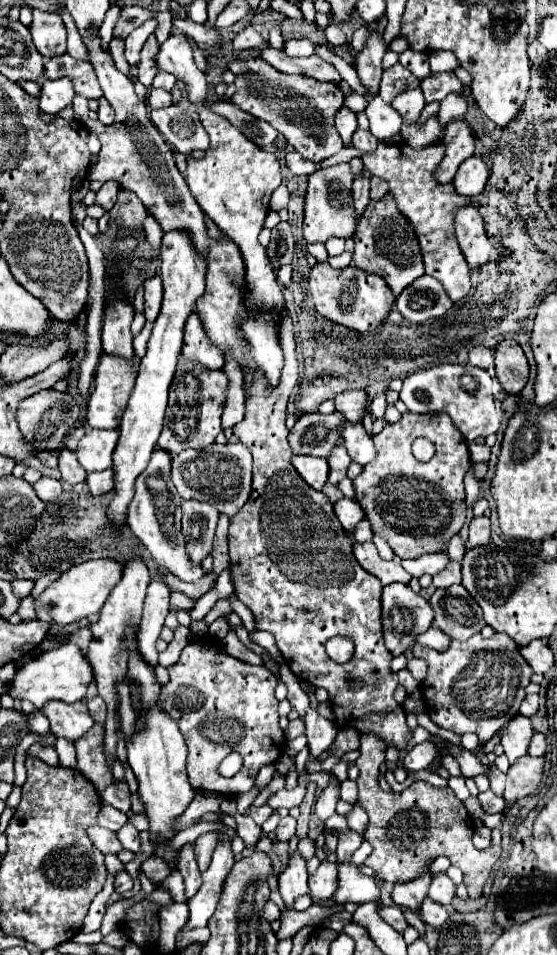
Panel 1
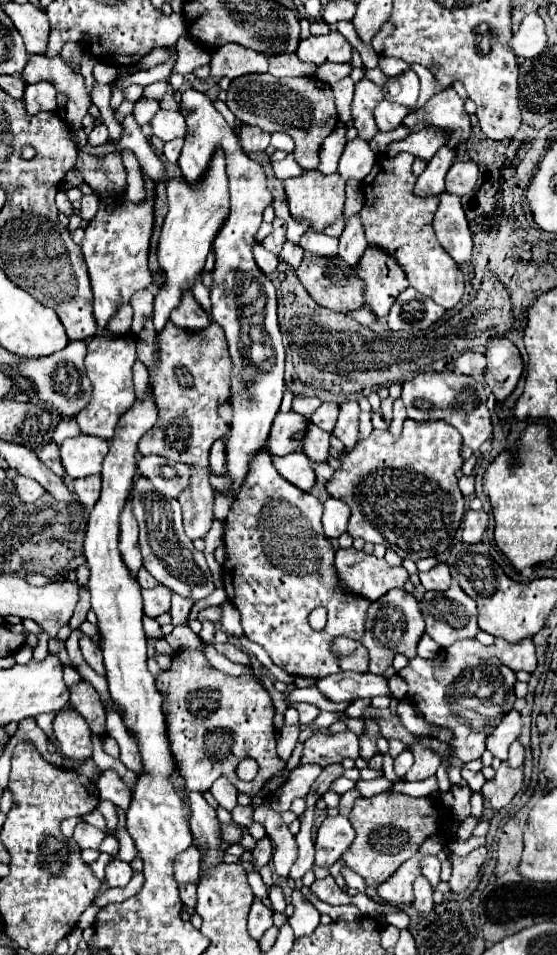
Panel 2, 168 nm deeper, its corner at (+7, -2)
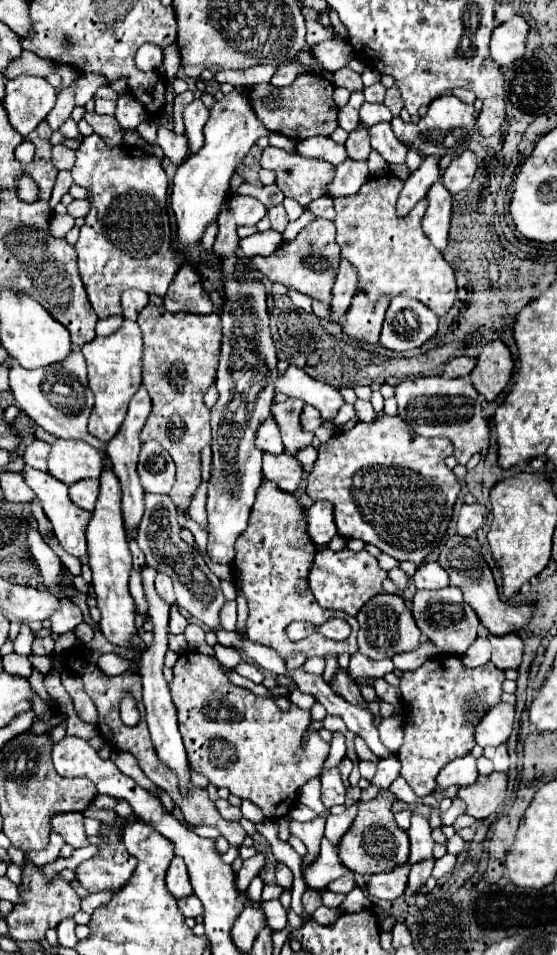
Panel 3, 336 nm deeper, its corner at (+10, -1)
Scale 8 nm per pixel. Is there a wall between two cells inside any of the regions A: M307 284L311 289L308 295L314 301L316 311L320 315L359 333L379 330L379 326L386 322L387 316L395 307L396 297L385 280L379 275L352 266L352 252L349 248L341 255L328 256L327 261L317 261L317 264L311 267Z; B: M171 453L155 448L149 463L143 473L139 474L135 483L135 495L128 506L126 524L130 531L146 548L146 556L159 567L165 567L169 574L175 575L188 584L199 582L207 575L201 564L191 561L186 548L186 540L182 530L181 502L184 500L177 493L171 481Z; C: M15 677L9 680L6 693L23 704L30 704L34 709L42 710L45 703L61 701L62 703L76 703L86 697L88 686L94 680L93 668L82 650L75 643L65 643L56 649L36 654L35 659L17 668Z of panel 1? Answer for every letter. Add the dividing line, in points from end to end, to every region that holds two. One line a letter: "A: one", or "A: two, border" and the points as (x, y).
A: two, border (327, 260), (335, 268), (342, 268), (351, 264)
B: one
C: one

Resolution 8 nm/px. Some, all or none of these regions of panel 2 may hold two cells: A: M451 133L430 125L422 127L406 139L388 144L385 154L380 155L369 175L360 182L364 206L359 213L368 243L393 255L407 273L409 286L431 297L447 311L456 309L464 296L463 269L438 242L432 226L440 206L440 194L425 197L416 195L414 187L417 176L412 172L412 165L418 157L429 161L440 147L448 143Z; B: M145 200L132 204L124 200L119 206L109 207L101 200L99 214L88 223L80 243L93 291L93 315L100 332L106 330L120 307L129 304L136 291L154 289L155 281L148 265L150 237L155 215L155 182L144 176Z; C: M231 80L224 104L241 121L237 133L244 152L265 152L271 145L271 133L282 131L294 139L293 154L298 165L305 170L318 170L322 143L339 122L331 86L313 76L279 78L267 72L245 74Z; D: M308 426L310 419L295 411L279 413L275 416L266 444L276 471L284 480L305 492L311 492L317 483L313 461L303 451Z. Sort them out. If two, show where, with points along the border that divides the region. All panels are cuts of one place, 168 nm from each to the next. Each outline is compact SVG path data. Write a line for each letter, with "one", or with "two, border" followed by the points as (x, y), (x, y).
A: two, border (384, 155), (392, 156), (397, 152), (406, 151), (415, 157)
B: one
C: two, border (240, 122), (259, 126), (270, 134)
D: two, border (302, 450), (295, 450), (283, 456), (273, 456)

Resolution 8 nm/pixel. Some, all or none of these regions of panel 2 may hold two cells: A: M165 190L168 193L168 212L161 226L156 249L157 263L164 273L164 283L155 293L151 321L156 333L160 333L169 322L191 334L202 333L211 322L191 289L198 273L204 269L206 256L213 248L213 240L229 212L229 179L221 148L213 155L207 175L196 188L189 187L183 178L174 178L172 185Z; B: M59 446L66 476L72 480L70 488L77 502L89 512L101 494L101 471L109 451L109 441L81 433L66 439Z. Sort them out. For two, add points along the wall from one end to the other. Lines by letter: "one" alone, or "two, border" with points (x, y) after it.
A: two, border (190, 291), (181, 298), (179, 305), (171, 311), (170, 321)
B: two, border (100, 474), (89, 474), (75, 478), (72, 481)

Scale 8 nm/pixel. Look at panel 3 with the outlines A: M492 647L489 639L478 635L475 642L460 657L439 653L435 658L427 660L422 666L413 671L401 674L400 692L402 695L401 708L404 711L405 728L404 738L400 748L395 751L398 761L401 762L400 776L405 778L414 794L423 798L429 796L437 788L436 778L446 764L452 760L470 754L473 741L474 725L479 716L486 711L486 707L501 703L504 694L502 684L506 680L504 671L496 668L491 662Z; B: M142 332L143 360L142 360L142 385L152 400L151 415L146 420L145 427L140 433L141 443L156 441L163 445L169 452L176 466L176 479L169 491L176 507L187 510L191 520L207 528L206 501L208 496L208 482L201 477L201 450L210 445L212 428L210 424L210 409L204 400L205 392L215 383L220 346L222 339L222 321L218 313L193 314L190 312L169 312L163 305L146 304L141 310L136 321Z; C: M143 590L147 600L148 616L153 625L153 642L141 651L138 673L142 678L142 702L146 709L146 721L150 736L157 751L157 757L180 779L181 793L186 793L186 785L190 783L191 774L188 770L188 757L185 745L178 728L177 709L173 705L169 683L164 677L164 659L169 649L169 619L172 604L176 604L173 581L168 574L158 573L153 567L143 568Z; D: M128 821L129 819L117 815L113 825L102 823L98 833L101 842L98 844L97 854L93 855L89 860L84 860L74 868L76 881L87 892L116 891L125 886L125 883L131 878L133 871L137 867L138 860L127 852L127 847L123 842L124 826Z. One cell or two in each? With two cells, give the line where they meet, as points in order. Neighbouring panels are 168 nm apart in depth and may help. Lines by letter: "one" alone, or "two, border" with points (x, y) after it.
A: two, border (460, 657), (460, 661), (467, 667), (476, 667), (490, 661)
B: two, border (202, 480), (192, 493), (187, 510)
C: two, border (157, 572), (154, 587), (159, 595), (171, 604)
D: one

